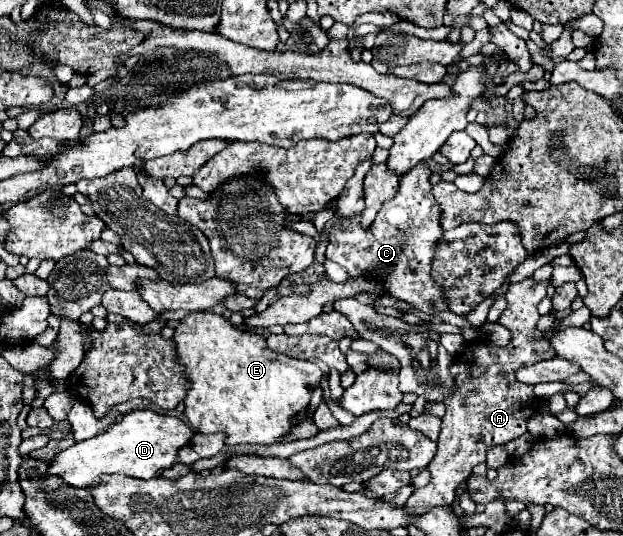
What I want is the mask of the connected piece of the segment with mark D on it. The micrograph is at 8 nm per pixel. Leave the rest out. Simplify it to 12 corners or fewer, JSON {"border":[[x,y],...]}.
{"border":[[150,409],[60,451],[48,471],[72,487],[102,473],[152,479],[194,431]]}

